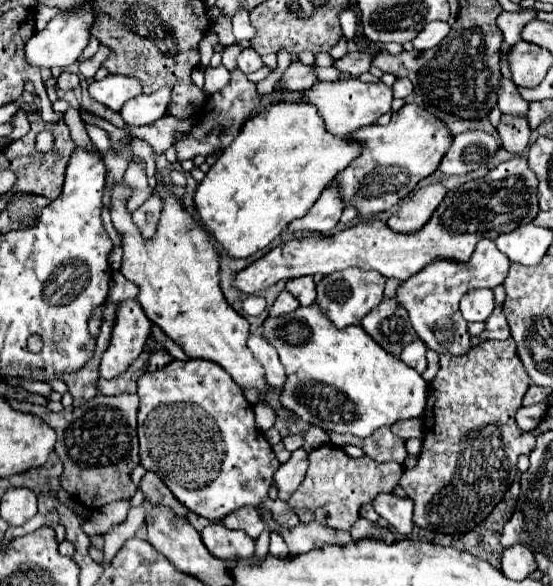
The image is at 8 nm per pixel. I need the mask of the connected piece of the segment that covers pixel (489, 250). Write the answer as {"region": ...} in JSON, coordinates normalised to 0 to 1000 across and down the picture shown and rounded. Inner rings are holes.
{"region":[[[868,410],[846,451],[788,444],[781,454],[727,481],[716,495],[716,512],[727,526],[734,526],[756,577],[778,597],[792,604],[832,608],[850,597],[850,570],[843,563],[843,546],[828,529],[832,509],[857,491],[897,491],[911,485],[919,457],[922,444],[897,423],[897,416],[890,410]]]}

